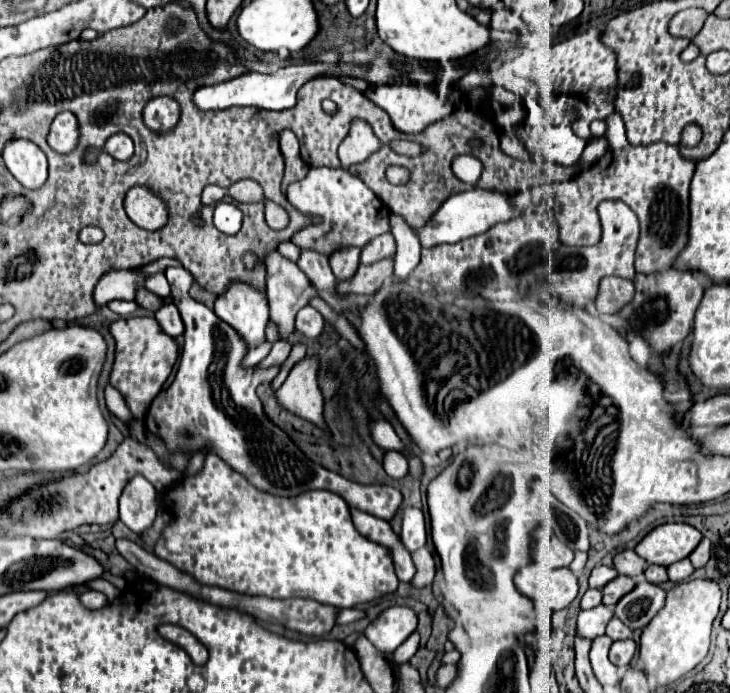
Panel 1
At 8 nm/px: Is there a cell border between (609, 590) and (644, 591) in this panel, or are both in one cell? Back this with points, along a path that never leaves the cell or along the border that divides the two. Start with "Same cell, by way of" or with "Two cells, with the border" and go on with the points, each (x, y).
Two cells, with the border (614, 607), (625, 594), (628, 594), (635, 588), (636, 584)

